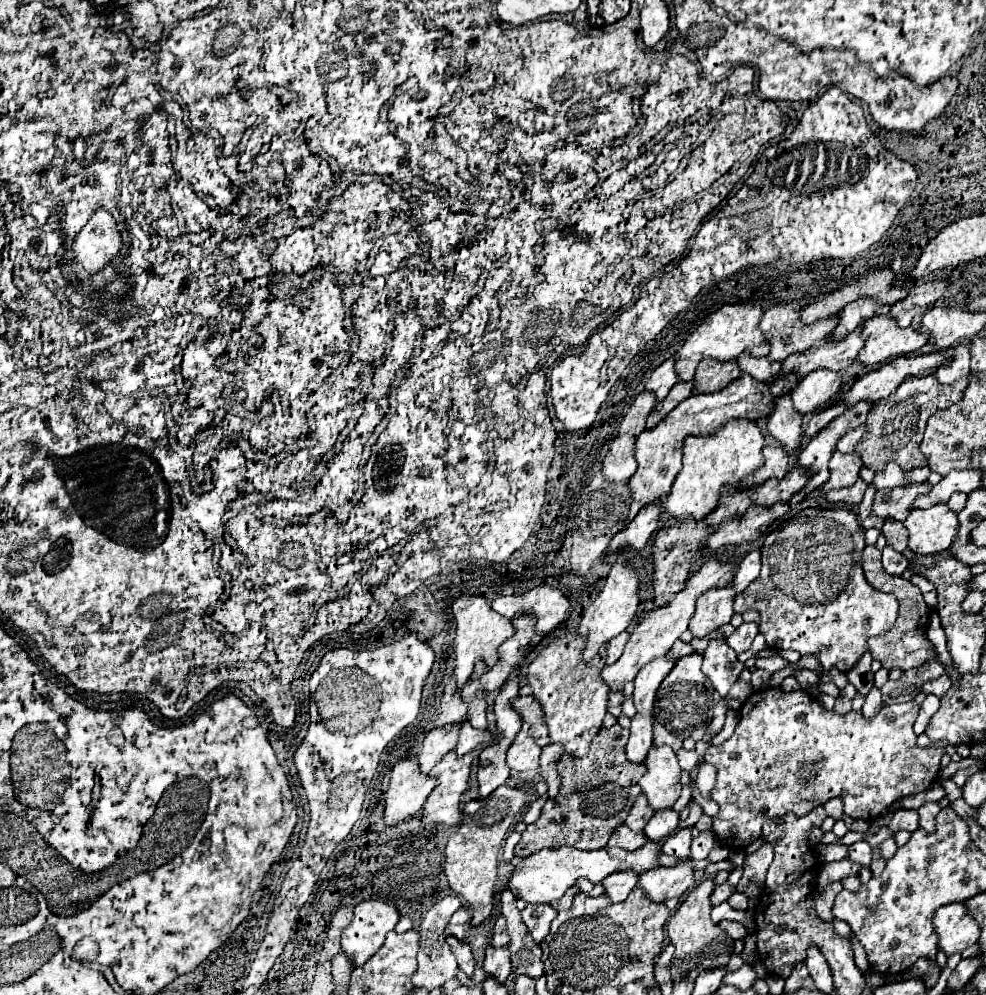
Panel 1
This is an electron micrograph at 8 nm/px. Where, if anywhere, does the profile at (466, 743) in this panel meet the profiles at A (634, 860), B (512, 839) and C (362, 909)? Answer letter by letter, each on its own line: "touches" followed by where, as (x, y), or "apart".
A: apart
B: apart
C: apart

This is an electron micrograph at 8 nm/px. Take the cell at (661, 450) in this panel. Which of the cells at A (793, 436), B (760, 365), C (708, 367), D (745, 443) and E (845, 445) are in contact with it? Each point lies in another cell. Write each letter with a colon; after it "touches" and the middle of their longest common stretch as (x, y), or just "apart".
A: touches (773, 402)
B: touches (757, 380)
C: touches (720, 389)
D: touches (698, 434)
E: apart

